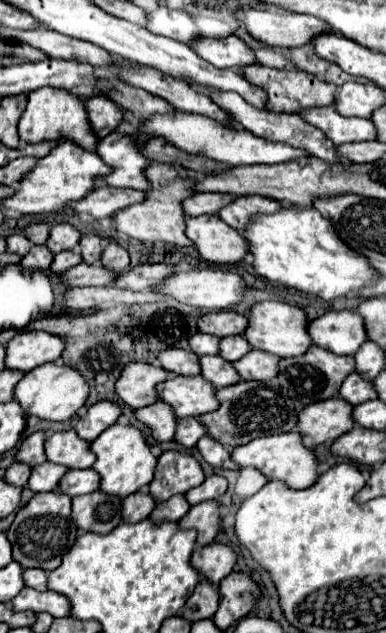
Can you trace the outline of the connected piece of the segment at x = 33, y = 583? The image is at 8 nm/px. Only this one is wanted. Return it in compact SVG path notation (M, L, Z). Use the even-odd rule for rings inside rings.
M27 568L23 572L23 582L25 582L25 586L43 592L43 590L47 590L47 572L43 572L41 568Z

